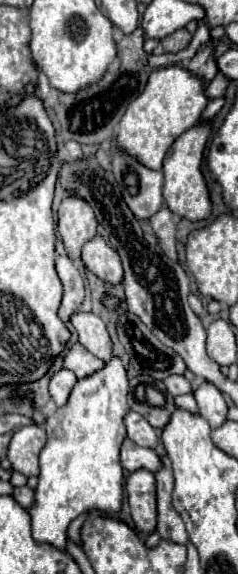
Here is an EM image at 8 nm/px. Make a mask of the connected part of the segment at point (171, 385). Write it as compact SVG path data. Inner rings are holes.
M168 376L164 380L166 384L166 390L172 394L172 396L180 396L180 394L192 394L192 386L190 382L184 378L184 376Z

